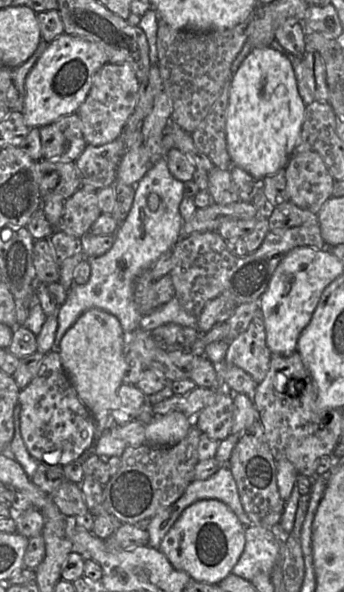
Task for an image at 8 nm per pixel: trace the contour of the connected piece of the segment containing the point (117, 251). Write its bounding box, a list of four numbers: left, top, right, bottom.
[54,156,198,348]

